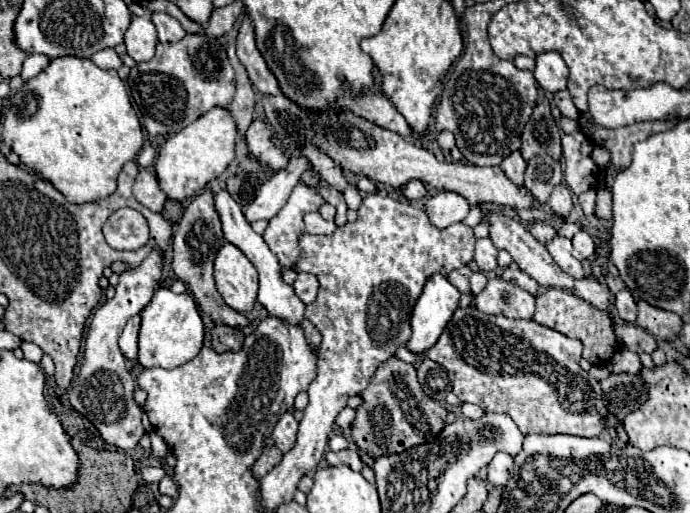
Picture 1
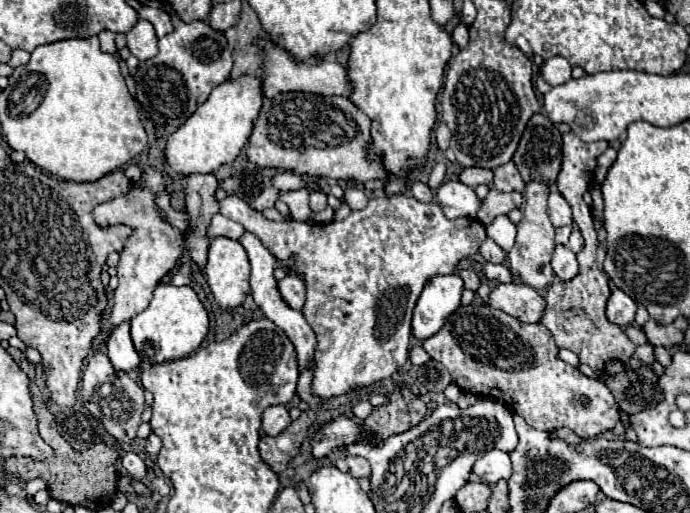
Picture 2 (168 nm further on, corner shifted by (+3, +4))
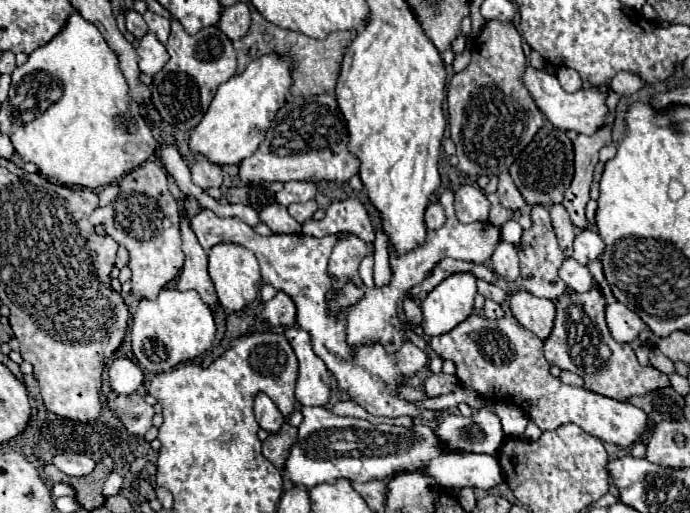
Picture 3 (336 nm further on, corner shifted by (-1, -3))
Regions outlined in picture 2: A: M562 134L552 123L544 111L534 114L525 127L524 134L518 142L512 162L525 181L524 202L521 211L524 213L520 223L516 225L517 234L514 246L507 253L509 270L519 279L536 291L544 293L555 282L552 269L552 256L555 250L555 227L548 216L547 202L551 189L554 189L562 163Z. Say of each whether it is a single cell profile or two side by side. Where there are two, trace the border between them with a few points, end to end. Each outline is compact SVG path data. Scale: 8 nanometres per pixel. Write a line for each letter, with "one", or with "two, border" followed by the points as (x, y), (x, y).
A: two, border (525, 184), (535, 180), (544, 182), (550, 189)

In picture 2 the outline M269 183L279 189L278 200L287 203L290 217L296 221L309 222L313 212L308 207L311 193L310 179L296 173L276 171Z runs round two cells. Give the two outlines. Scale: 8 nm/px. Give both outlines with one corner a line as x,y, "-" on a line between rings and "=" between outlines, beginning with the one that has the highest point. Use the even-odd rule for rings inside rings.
276,171
272,174
274,174
274,179
270,179
269,183
279,189
279,192
311,187
311,184
308,184
311,183
310,179
305,176
283,171
=
301,188
278,193
278,200
287,203
290,217
296,221
309,222
313,212
308,207
310,188

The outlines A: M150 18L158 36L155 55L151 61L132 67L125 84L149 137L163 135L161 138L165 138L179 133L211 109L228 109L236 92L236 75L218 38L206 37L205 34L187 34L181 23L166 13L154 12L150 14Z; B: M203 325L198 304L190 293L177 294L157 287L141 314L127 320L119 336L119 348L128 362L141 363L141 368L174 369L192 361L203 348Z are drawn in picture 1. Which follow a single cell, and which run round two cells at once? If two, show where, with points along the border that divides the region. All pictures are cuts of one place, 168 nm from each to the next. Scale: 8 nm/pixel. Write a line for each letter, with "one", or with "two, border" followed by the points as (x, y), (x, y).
A: two, border (188, 34), (175, 42), (158, 42)
B: two, border (140, 314), (137, 338), (135, 361)

